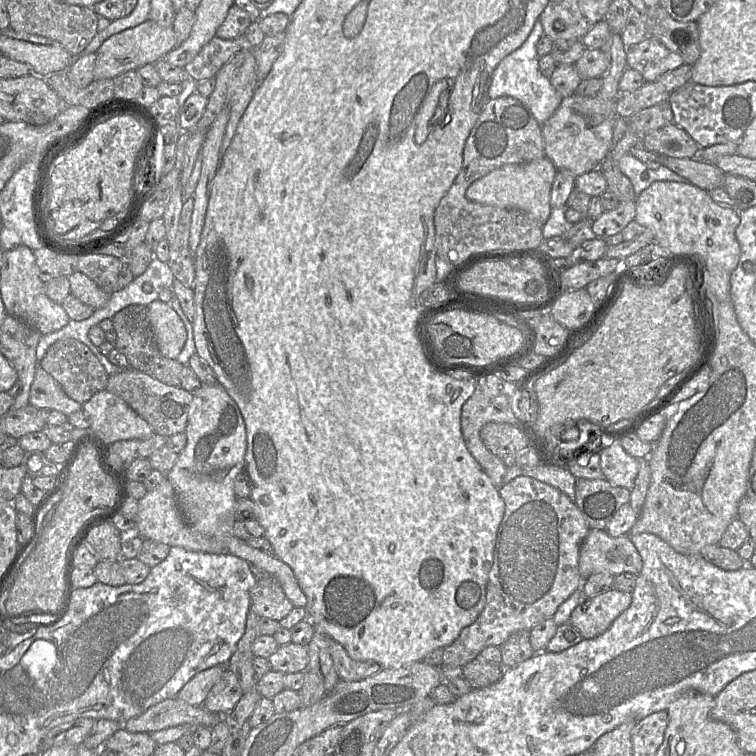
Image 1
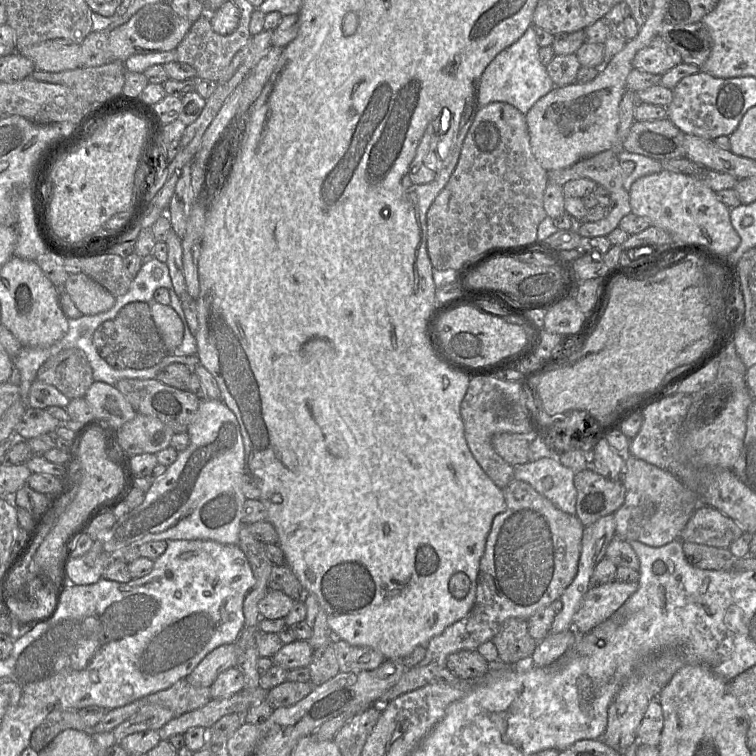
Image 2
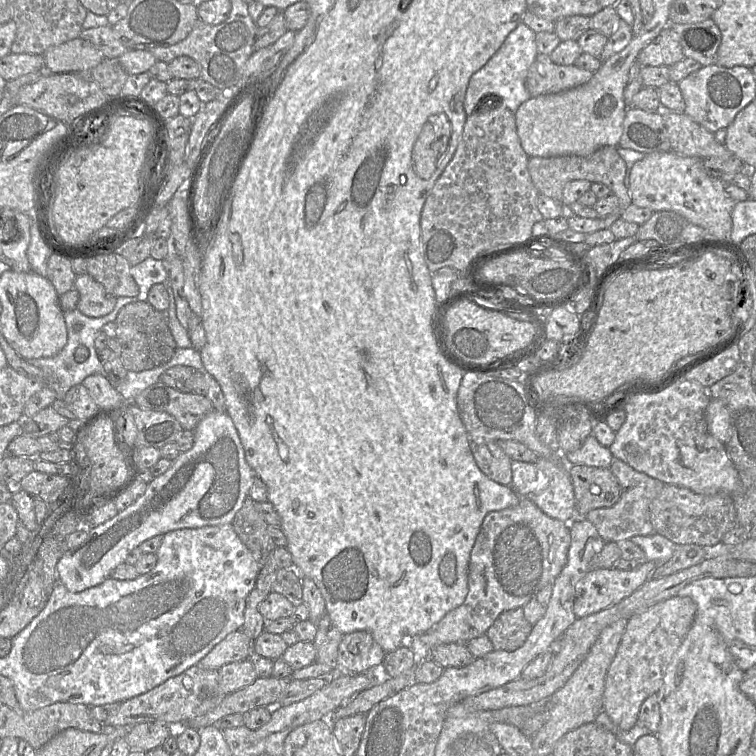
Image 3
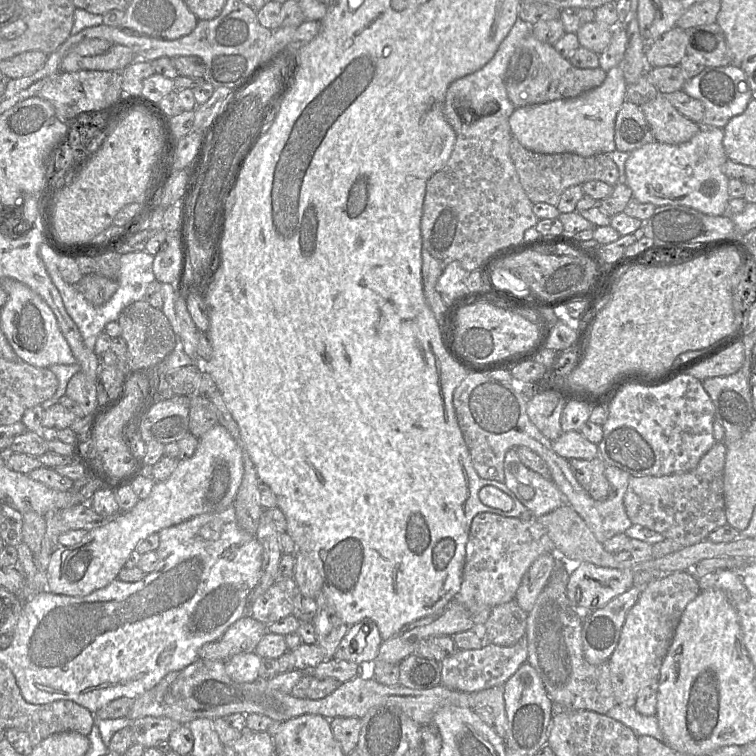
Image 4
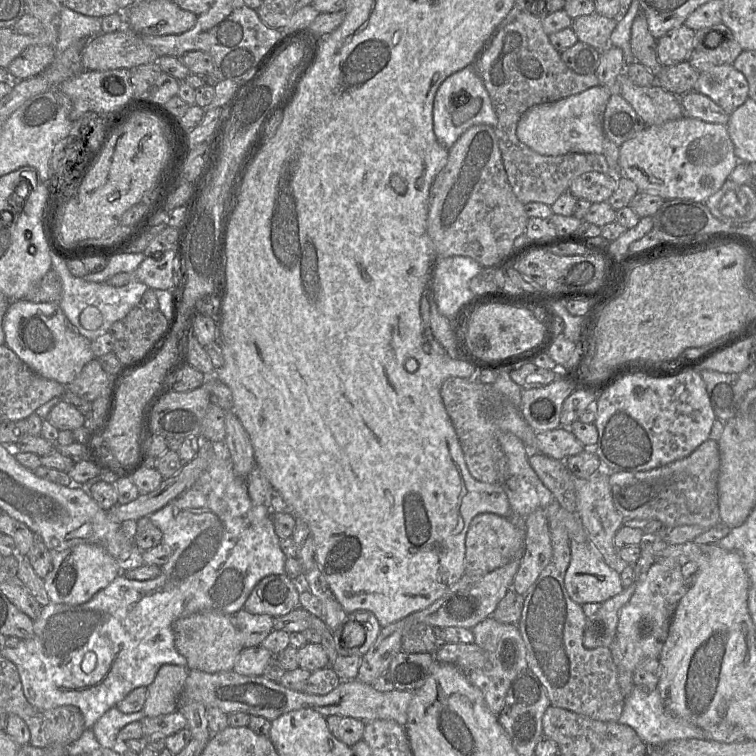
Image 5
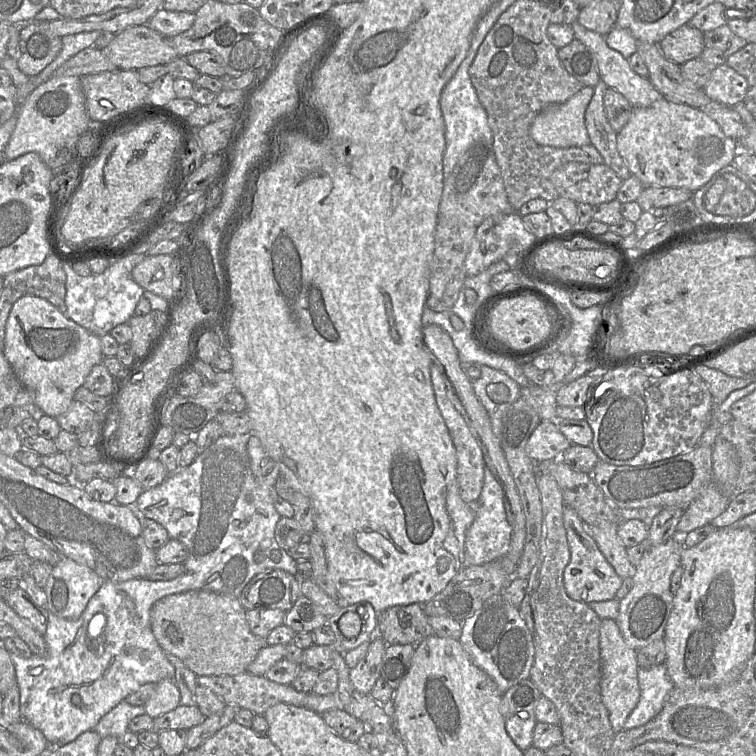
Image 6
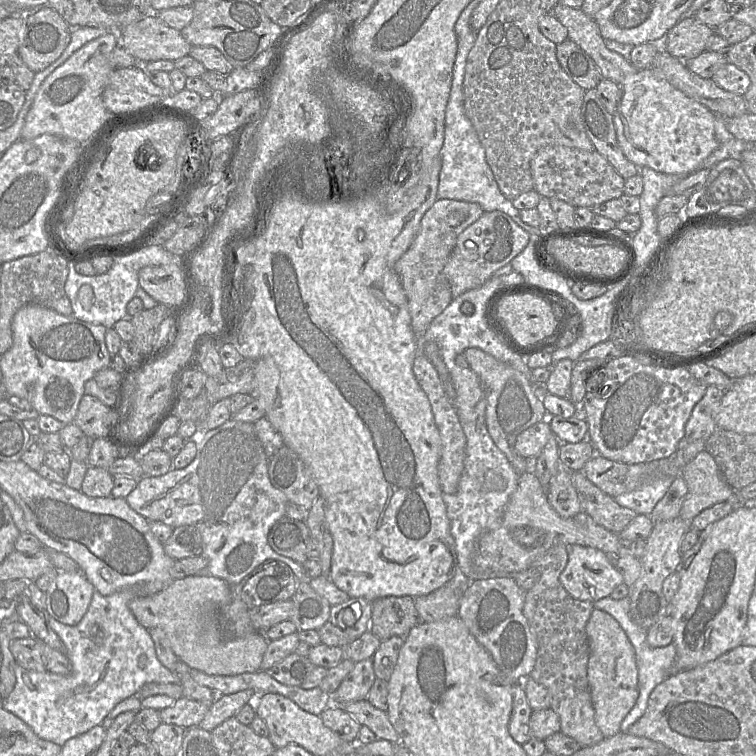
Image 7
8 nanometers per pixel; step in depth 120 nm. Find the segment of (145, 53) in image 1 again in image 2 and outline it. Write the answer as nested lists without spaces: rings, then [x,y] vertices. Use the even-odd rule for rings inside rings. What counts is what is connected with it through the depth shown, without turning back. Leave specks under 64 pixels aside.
[[[169,2],[148,4],[139,9],[123,25],[109,33],[109,46],[113,60],[124,62],[134,54],[175,50],[187,34],[192,23],[174,12]]]

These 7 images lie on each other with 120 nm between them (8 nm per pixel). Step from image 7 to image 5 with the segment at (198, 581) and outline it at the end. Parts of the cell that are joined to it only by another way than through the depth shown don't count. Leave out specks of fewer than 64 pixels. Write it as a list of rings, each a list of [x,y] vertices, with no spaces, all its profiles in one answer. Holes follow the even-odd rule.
[[[199,612],[180,618],[174,622],[173,631],[175,647],[186,658],[186,667],[189,670],[207,673],[231,671],[238,655],[244,649],[233,616],[220,612]]]

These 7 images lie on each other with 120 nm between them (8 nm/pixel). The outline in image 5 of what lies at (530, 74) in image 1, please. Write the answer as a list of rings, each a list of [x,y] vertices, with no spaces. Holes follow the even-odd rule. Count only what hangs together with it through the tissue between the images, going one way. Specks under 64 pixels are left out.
[[[472,63],[462,70],[448,76],[438,88],[433,105],[433,128],[438,141],[447,149],[451,148],[458,138],[470,127],[478,124],[486,124],[493,128],[497,126],[498,118],[493,108],[490,96],[481,77],[477,73],[476,63]],[[470,98],[480,98],[482,106],[479,112],[462,125],[453,123],[455,108],[465,105]]]

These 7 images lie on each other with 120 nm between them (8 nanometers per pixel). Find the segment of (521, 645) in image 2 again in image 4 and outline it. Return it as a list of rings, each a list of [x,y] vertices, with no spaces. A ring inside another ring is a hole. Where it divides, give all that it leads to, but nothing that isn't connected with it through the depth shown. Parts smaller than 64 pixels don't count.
[[[516,600],[494,607],[482,627],[486,642],[500,646],[515,645],[526,634],[527,614]]]

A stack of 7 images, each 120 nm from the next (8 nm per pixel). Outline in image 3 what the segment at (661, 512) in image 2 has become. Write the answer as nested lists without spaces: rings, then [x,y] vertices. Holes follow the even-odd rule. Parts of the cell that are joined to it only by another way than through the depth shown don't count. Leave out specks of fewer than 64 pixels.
[[[613,458],[609,469],[621,486],[620,499],[611,507],[589,511],[585,515],[585,519],[595,526],[605,543],[627,540],[633,536],[650,536],[655,534],[656,532],[649,518],[649,506],[664,487],[665,483],[645,473],[634,470],[628,464],[616,458]]]

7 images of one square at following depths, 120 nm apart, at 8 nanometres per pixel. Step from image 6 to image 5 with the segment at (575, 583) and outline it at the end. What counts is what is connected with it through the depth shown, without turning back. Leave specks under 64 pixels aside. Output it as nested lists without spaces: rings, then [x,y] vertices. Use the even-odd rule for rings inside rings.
[[[570,541],[571,559],[564,577],[570,598],[580,604],[603,603],[624,588],[621,573],[608,566],[598,548],[588,541]]]

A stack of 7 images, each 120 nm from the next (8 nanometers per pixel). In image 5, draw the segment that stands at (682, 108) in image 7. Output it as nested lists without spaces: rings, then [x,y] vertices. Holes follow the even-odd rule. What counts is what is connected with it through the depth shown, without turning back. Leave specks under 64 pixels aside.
[[[688,116],[646,126],[619,147],[619,174],[631,179],[639,191],[658,195],[664,200],[689,199],[705,203],[723,186],[738,162],[727,125],[708,123]]]

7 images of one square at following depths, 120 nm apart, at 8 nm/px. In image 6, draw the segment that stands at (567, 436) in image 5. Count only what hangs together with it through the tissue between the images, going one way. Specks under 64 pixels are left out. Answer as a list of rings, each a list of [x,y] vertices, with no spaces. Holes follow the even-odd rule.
[[[541,421],[528,439],[526,452],[535,463],[541,463],[559,459],[570,446],[571,442],[561,433],[555,421]]]

